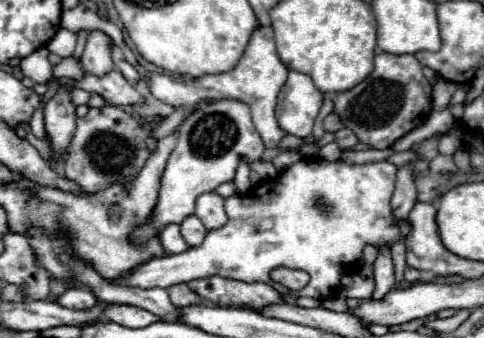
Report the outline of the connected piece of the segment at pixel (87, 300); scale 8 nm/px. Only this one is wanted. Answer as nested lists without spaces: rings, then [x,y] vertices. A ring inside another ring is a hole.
[[[68,288],[64,294],[58,296],[56,302],[60,306],[66,306],[66,308],[84,310],[84,308],[94,306],[94,302],[98,302],[98,300],[94,298],[94,294],[90,290],[84,290],[84,288]]]

